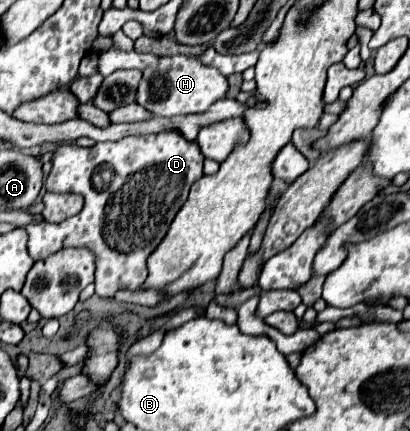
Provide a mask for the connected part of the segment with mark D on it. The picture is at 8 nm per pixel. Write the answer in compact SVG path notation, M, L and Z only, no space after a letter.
M162 132L156 136L128 136L120 142L98 142L92 148L80 148L76 144L60 144L54 160L52 172L46 178L48 192L74 192L82 194L86 204L76 216L62 220L58 224L28 224L28 252L34 260L44 260L46 256L62 248L86 246L96 254L96 294L100 298L112 298L120 290L142 290L148 276L146 260L158 248L160 240L166 236L174 216L188 198L190 186L202 176L204 156L196 142L184 140L178 132Z

